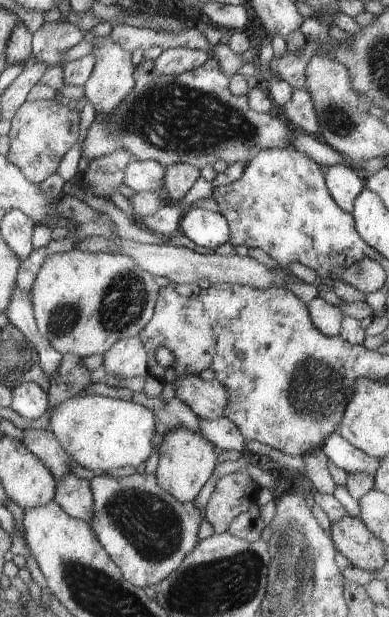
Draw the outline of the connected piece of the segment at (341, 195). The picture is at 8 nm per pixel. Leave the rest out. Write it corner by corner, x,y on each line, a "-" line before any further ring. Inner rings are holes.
336,164
327,171
326,179
332,197
352,214
356,198
367,188
364,175
352,166

